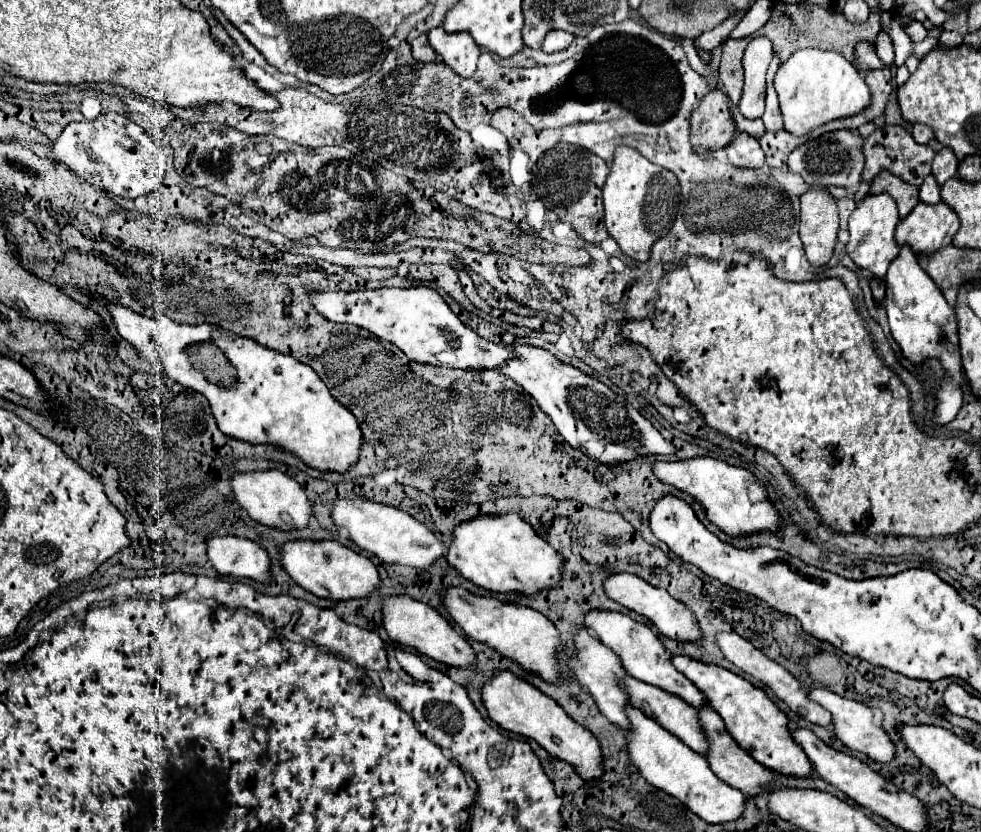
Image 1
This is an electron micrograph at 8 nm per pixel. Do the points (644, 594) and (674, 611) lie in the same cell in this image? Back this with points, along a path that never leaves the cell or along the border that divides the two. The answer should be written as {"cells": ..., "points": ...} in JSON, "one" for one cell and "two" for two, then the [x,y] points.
{"cells":"one","points":[[657,607]]}

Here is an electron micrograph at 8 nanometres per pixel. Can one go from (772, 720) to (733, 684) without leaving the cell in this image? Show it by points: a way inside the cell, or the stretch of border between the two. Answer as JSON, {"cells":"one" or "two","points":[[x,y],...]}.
{"cells":"one","points":[[750,703]]}

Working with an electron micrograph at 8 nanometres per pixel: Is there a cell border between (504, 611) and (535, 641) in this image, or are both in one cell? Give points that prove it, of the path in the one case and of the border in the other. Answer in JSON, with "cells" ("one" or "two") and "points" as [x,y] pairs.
{"cells":"one","points":[[525,621]]}

